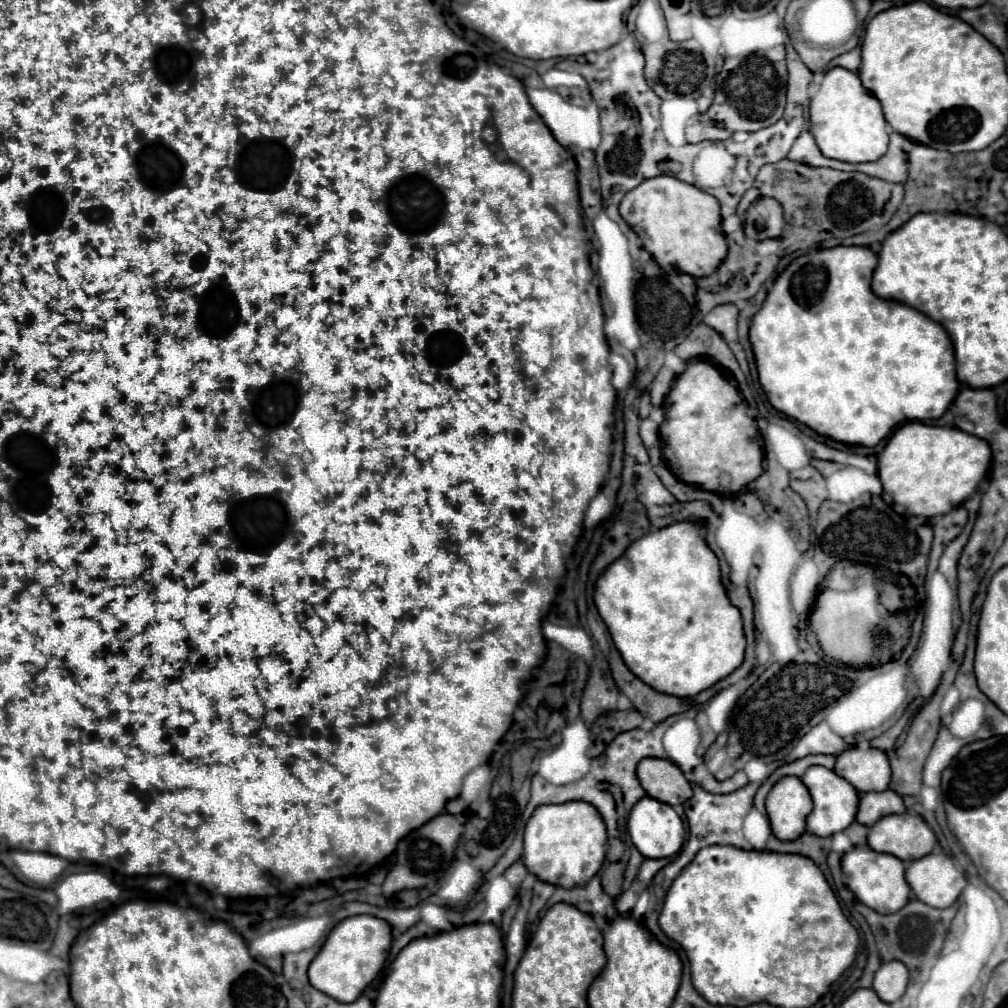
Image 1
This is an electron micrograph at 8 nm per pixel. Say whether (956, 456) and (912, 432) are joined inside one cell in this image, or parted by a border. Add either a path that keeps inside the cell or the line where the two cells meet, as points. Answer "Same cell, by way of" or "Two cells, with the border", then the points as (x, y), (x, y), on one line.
Same cell, by way of (935, 438)

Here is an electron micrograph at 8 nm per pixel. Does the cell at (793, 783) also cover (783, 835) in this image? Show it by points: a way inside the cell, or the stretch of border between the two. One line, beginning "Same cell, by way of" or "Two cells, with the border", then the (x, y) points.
Same cell, by way of (795, 805), (787, 830)

